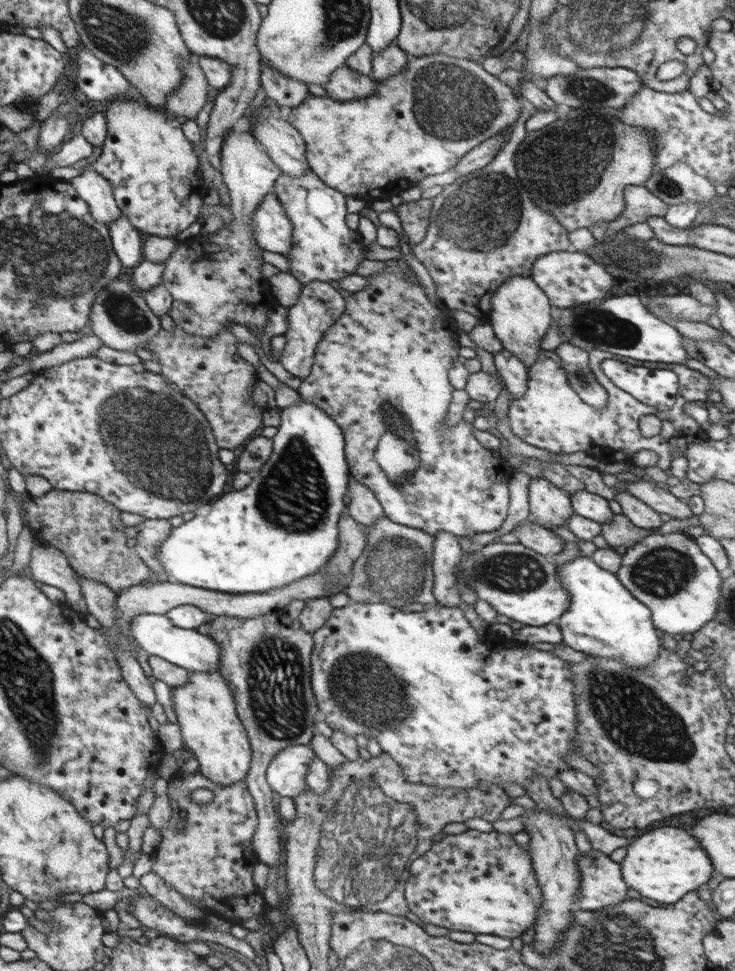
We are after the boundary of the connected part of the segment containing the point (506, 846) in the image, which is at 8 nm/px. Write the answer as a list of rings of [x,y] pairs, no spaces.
[[[466,829],[460,834],[438,837],[409,870],[405,899],[409,910],[424,925],[512,940],[534,928],[543,906],[528,845],[516,843],[510,833]]]

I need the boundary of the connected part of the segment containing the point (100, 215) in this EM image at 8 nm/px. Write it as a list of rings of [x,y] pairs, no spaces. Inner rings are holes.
[[[91,164],[81,168],[82,173],[68,182],[78,191],[91,208],[92,215],[105,226],[111,226],[120,214],[122,208],[115,201],[114,187]]]

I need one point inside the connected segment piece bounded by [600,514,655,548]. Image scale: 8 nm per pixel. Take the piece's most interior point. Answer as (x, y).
(619, 531)

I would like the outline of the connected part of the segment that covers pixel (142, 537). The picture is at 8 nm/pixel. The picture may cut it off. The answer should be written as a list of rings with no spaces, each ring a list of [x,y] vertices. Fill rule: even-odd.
[[[146,519],[142,524],[138,524],[136,526],[139,530],[136,536],[136,552],[138,552],[138,556],[144,560],[144,564],[148,566],[149,570],[152,570],[154,576],[156,576],[156,581],[159,582],[168,582],[170,580],[169,575],[165,572],[163,565],[159,562],[158,557],[158,546],[164,540],[166,540],[166,536],[170,536],[170,532],[172,532],[172,524],[168,519]]]

